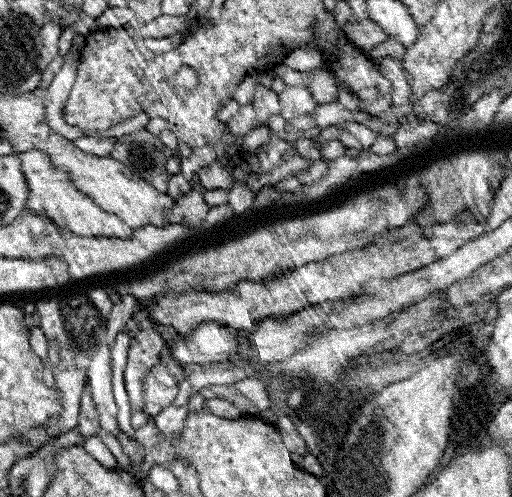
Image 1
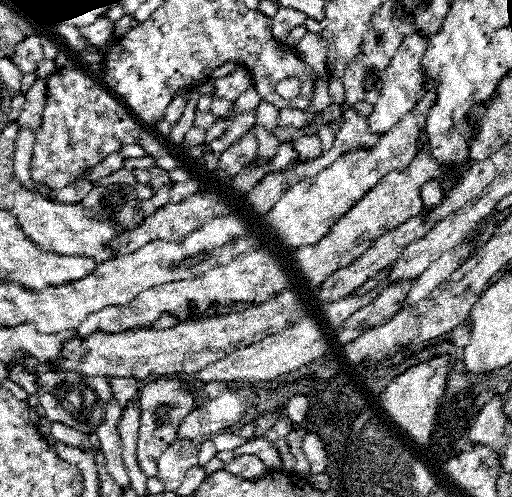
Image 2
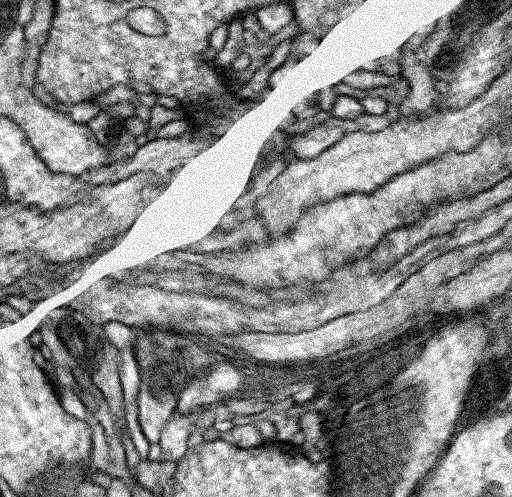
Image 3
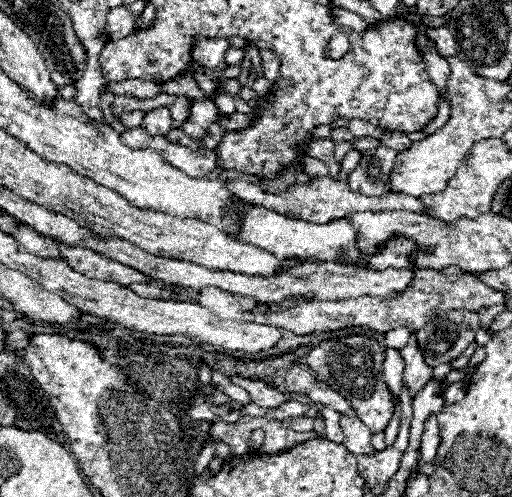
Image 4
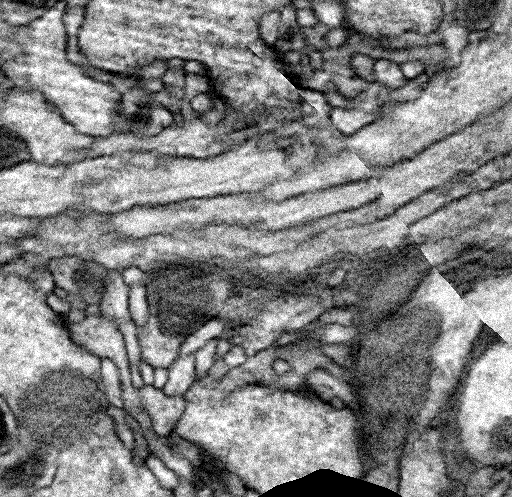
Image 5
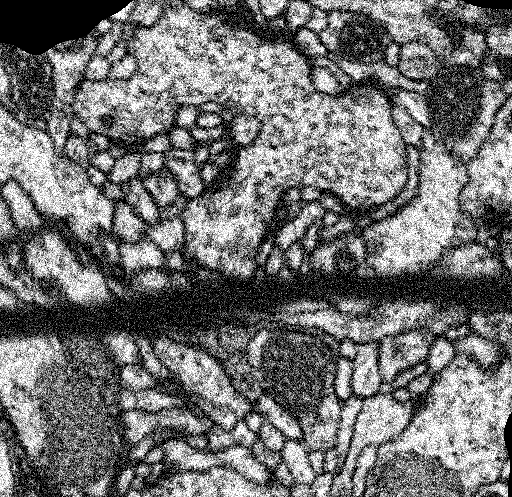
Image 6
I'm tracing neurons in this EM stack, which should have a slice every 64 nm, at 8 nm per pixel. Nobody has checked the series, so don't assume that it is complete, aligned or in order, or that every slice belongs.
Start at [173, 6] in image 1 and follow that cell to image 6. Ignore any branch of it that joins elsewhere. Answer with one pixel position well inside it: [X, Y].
[318, 21]

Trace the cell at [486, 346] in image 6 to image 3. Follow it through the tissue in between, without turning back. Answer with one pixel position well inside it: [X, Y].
[6, 312]

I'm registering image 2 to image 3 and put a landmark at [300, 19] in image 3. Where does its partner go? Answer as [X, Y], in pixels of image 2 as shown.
[259, 89]

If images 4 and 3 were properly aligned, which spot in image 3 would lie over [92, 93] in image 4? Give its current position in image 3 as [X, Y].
[419, 86]

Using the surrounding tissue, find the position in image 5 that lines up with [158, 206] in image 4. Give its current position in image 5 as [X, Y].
[391, 160]

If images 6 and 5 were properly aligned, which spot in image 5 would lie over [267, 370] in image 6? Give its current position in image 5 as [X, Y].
[212, 300]

